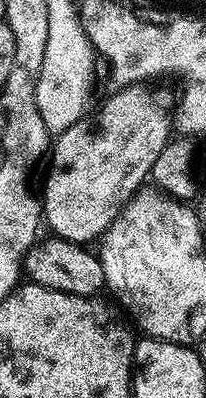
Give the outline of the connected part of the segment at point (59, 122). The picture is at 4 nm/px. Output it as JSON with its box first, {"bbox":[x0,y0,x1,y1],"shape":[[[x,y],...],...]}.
{"bbox":[37,27,95,133],"shape":[[[47,27],[47,51],[37,78],[37,107],[51,133],[66,131],[87,113],[95,52],[82,27]]]}

